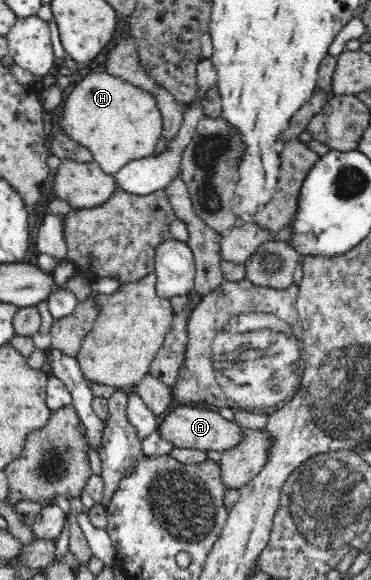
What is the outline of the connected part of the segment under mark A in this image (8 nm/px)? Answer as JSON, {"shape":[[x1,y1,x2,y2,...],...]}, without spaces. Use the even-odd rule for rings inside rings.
{"shape":[[182,404,164,416,164,420,156,426,156,433,176,448,225,451,240,442,240,427,235,421,225,420,212,407]]}

